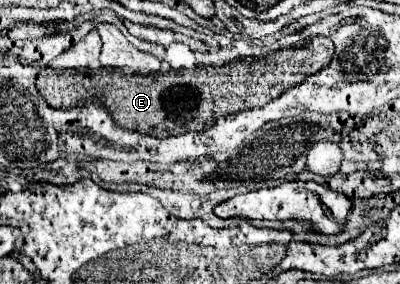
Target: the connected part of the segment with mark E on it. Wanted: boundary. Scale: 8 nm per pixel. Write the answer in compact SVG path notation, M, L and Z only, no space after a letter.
M314 36L296 48L276 50L272 54L266 54L264 58L240 58L224 66L208 66L202 70L178 70L178 72L166 72L166 74L124 74L118 68L98 68L94 72L82 72L74 68L64 70L64 68L46 66L40 70L36 86L38 86L38 92L46 98L46 102L54 108L70 108L74 104L88 102L92 96L98 96L104 102L104 106L110 110L116 124L128 130L138 130L142 134L166 138L166 136L176 136L176 134L184 134L192 130L210 128L220 116L226 116L230 112L264 106L266 102L286 92L288 88L304 82L308 74L314 74L326 68L332 60L332 54L334 54L332 40L326 36Z

